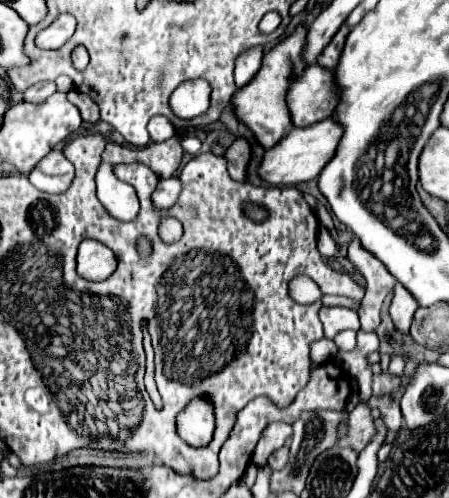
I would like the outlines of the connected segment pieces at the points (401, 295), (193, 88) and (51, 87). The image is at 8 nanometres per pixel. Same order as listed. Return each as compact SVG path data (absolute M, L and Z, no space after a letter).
M395 284L389 314L391 314L391 320L393 320L395 328L401 334L409 334L409 326L411 326L411 320L413 320L413 314L415 314L417 308L419 308L419 304L411 296L411 292L405 290L403 284Z
M187 80L171 94L169 106L177 118L191 120L209 108L209 94L211 88L207 80Z
M39 82L23 92L23 100L25 102L43 102L53 92L55 92L55 82Z

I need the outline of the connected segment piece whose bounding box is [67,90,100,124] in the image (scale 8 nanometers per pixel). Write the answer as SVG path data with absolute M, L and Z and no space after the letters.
M71 90L71 92L67 94L67 100L79 108L81 118L83 118L84 122L95 124L97 120L100 120L100 112L97 110L97 104L95 104L87 94L81 94L81 92L77 92L77 90Z

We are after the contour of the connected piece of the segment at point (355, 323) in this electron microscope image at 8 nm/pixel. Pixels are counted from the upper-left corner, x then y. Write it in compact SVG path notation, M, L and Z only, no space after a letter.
M331 306L321 308L321 322L323 322L323 336L333 340L335 334L344 330L360 330L360 321L357 311L347 307Z

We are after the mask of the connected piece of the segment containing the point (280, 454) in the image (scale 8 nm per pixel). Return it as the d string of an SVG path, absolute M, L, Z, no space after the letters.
M287 446L275 450L275 452L269 456L269 466L271 466L273 470L283 470L283 468L287 466L287 462L289 462L289 448L287 448Z

